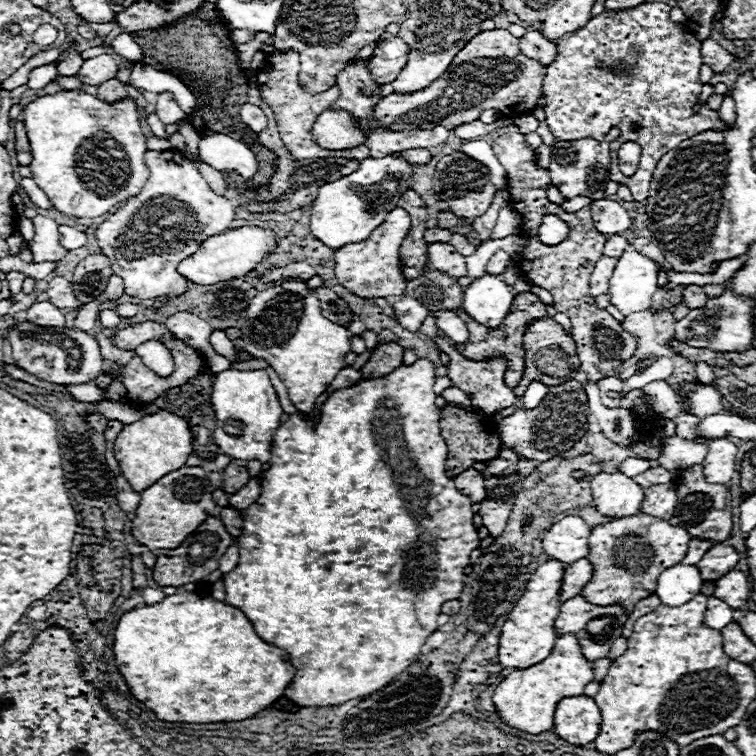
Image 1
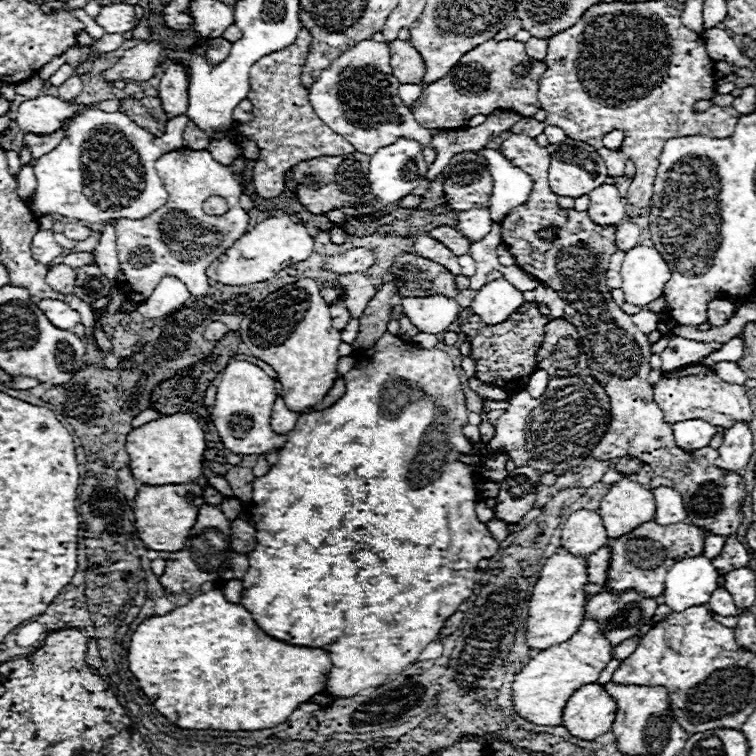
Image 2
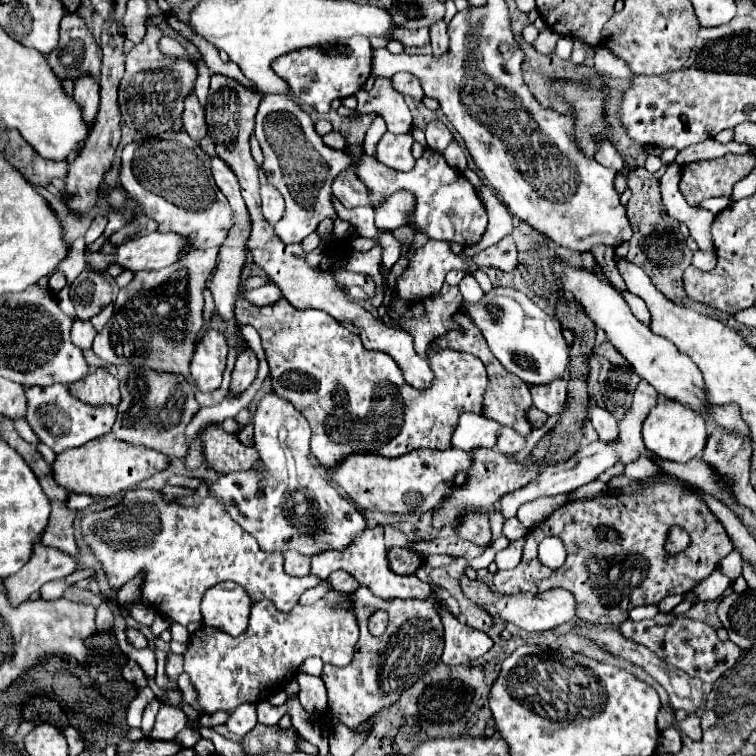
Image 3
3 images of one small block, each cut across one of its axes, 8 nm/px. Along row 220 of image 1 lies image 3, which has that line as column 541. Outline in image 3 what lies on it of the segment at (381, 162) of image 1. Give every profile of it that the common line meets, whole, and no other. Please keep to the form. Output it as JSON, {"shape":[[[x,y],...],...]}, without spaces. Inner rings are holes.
{"shape":[[[492,288],[476,304],[462,302],[460,310],[478,326],[500,364],[526,384],[548,384],[566,374],[570,360],[560,322],[546,312],[540,314],[540,308],[524,292],[514,288]]]}

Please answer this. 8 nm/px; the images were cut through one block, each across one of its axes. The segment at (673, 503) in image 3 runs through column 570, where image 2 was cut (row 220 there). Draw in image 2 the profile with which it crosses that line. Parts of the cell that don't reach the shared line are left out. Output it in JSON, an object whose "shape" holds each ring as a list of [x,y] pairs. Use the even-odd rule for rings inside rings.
{"shape":[[[512,134],[504,140],[504,156],[528,172],[534,178],[534,192],[530,194],[524,206],[510,210],[502,220],[502,238],[516,264],[536,276],[538,282],[560,292],[560,298],[566,300],[564,318],[576,326],[580,346],[588,358],[590,376],[594,376],[606,390],[612,404],[612,422],[604,434],[600,446],[592,450],[596,460],[616,460],[624,454],[632,454],[642,462],[650,464],[654,470],[654,480],[650,488],[672,486],[682,494],[688,520],[706,532],[730,536],[736,534],[742,524],[742,504],[746,496],[744,478],[730,470],[720,470],[716,466],[718,450],[706,446],[694,452],[686,452],[676,446],[670,424],[664,422],[662,410],[654,402],[652,386],[648,384],[650,356],[652,348],[648,336],[642,334],[618,304],[612,302],[610,288],[606,286],[606,270],[610,256],[616,252],[616,228],[594,224],[588,212],[564,210],[558,206],[558,196],[550,192],[548,186],[548,164],[550,154],[546,148],[538,146],[534,138],[524,134]],[[546,226],[558,228],[558,238],[554,242],[544,242],[538,232]]]}

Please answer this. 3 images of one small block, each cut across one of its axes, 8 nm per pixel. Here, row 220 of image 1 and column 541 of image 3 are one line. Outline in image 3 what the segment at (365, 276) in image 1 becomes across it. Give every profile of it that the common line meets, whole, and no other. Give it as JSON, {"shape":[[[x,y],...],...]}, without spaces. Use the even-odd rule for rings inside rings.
{"shape":[[[566,378],[552,380],[552,384],[530,384],[532,402],[538,410],[552,414],[562,414],[566,402]]]}

